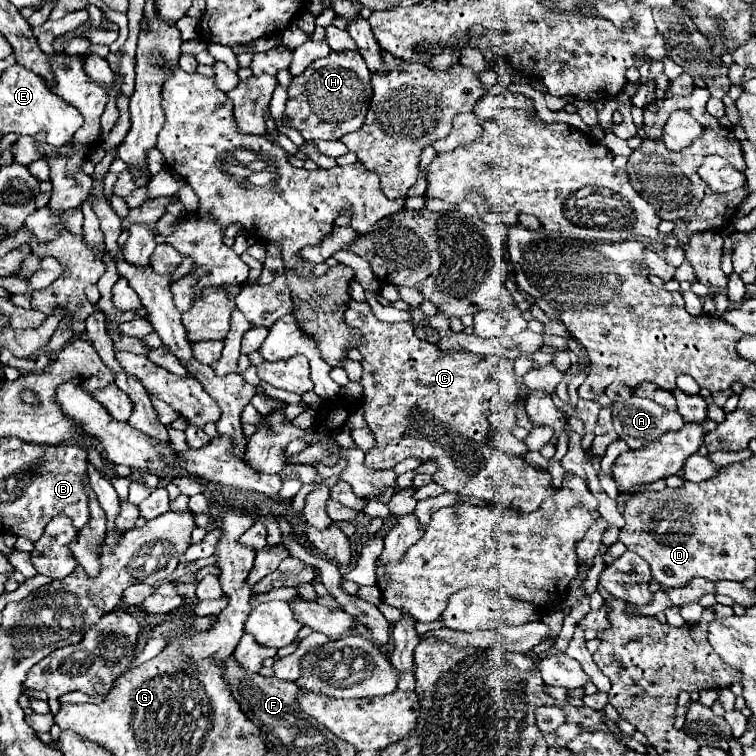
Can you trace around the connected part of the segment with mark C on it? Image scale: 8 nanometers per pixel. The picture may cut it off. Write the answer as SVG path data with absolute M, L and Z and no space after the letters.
M350 300L344 318L350 326L360 328L366 340L366 344L358 348L364 354L364 360L362 360L364 396L360 398L360 406L364 408L364 418L376 440L374 448L366 452L366 462L364 462L366 468L370 470L392 468L404 458L418 458L420 462L434 460L438 464L434 482L438 482L444 490L456 492L460 496L486 500L496 506L522 510L522 512L536 510L548 496L556 492L556 488L552 486L552 478L546 470L540 470L540 468L536 470L524 458L508 456L488 446L488 434L492 430L492 426L488 424L488 416L510 408L520 396L522 384L514 374L514 366L506 358L478 356L470 352L442 354L436 344L416 338L414 326L410 322L400 322L400 324L380 322L372 314L366 302L360 304Z

